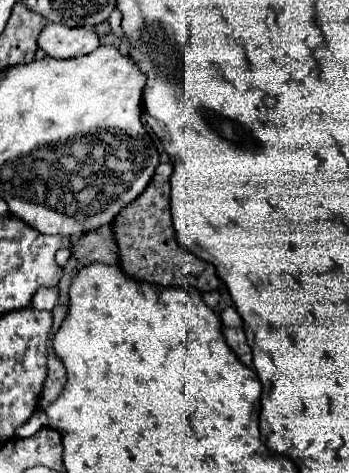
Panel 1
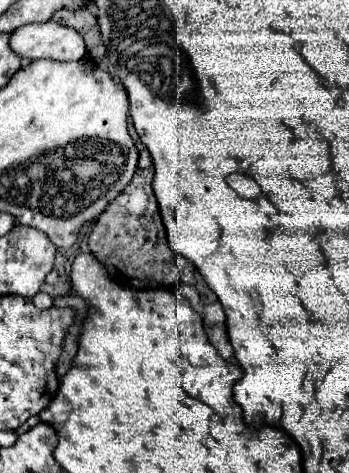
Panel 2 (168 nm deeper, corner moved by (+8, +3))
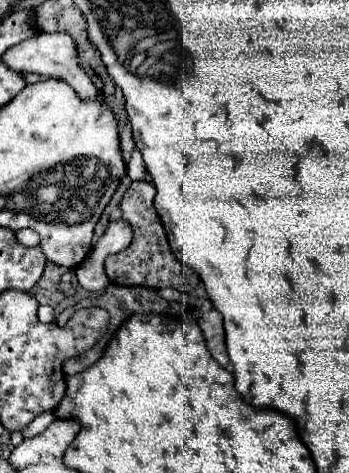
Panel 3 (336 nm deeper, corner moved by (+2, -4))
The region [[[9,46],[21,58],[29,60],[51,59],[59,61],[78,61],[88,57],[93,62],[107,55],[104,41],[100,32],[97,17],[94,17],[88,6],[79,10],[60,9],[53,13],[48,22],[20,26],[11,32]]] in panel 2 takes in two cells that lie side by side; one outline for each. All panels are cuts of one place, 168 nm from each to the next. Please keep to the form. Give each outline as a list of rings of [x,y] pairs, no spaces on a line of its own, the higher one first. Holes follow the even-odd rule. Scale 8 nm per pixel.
[[[82,6],[79,10],[60,9],[53,13],[53,22],[60,23],[62,26],[73,28],[81,39],[84,39],[87,57],[93,62],[107,55],[104,41],[100,32],[100,25],[97,17],[94,17],[88,6]]]
[[[51,19],[44,23],[20,26],[15,32],[11,32],[9,46],[15,54],[31,61],[78,61],[87,57],[85,42],[80,34]]]

